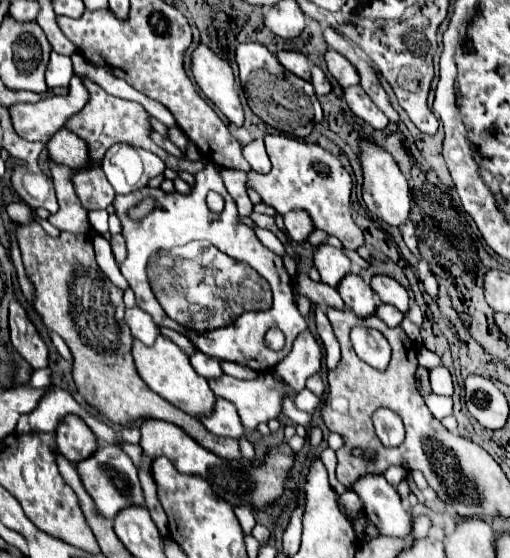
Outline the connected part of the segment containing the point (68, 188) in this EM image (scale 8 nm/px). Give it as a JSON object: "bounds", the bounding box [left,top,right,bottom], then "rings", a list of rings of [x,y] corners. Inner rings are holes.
{"bounds":[49,160,91,234],"rings":[[[49,160],[49,168],[51,168],[51,178],[55,184],[55,192],[57,192],[57,200],[59,200],[59,212],[55,212],[53,216],[49,216],[49,222],[65,232],[77,232],[77,234],[89,234],[91,226],[87,220],[87,210],[81,206],[75,188],[73,188],[73,174],[77,170],[67,168],[63,164],[53,164]]]}

